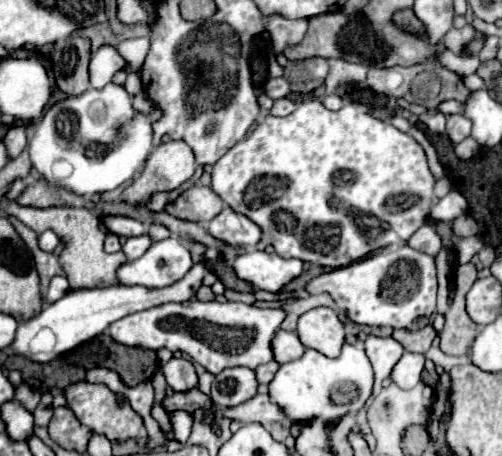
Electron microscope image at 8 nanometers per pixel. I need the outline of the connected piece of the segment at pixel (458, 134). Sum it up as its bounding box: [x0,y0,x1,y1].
[447,114,471,144]

